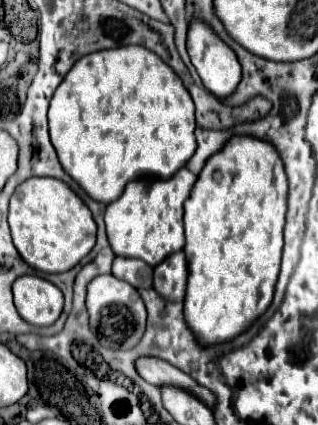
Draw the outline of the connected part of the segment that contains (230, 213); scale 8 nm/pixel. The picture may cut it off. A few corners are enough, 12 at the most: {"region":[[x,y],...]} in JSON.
{"region":[[240,135],[184,203],[186,321],[240,335],[274,297],[288,179]]}

